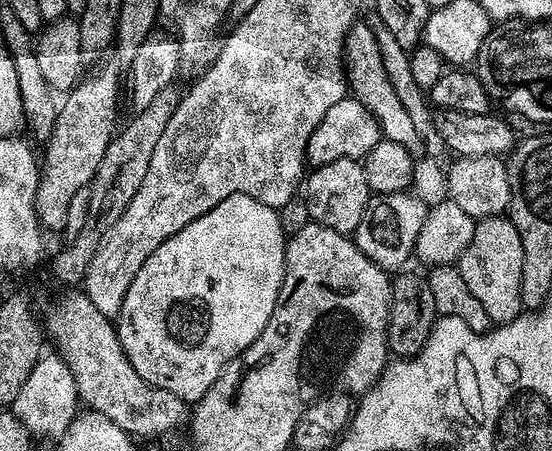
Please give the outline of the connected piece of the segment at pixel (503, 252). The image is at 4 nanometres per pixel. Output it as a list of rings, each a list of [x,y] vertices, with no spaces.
[[[508,216],[480,219],[473,227],[473,239],[469,241],[469,247],[462,252],[455,265],[467,288],[471,288],[475,300],[483,304],[483,312],[487,312],[490,323],[504,324],[523,313],[523,240],[519,240],[519,232]]]

